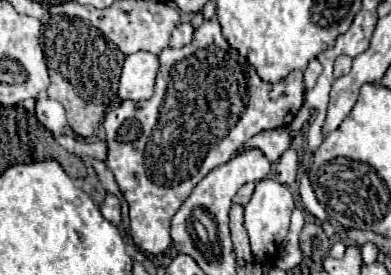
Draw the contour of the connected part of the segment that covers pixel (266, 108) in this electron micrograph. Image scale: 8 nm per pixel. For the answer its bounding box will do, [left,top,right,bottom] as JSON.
[104,18,304,254]

